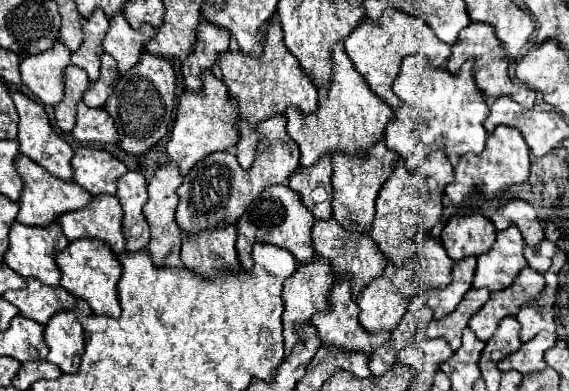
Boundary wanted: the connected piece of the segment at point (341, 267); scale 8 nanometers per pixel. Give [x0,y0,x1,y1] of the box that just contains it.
[312,217,386,297]

